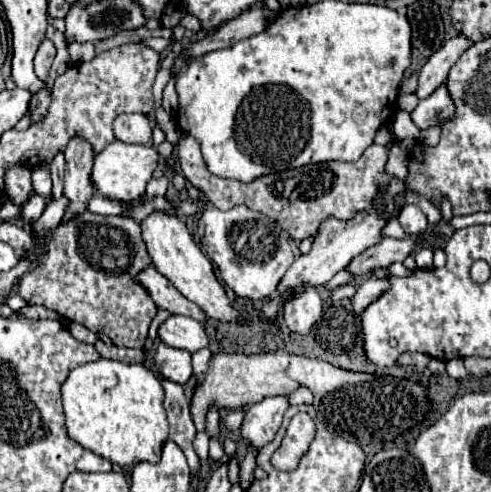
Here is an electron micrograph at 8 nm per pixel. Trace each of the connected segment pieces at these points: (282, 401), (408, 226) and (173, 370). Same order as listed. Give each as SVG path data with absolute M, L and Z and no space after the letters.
M277 395L277 397L267 397L255 405L251 405L245 413L245 421L241 425L241 437L255 445L259 451L265 443L269 443L277 429L281 427L281 419L283 413L289 407L289 399L285 395Z
M405 205L399 213L399 223L407 235L417 235L427 229L427 215L417 205Z
M165 343L157 345L157 351L153 355L155 369L161 377L173 381L173 383L187 383L191 377L191 353L173 349Z

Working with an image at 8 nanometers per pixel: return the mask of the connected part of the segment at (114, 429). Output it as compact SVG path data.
M99 359L73 369L61 387L69 437L85 449L117 463L133 467L141 461L159 463L169 423L163 407L163 385L143 365Z

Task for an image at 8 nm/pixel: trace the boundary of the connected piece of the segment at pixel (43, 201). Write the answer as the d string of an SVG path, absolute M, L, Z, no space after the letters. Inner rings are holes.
M31 195L31 199L27 201L27 205L23 207L23 221L25 223L31 223L31 221L35 221L35 219L39 219L41 215L43 215L43 211L45 211L45 207L51 203L53 199L51 199L51 195L47 195L47 197L43 197L43 195Z

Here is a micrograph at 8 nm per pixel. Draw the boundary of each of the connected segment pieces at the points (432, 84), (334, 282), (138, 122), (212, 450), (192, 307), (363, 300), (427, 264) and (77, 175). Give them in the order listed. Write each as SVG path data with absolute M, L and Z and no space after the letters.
M457 35L457 37L451 37L435 55L429 57L429 61L419 71L419 87L415 91L419 99L429 97L441 83L447 81L449 69L469 49L469 45L471 43L467 43L463 35Z
M343 269L343 271L339 271L327 285L325 285L325 289L335 289L335 287L341 287L341 285L347 285L347 283L351 283L353 281L353 273L349 271L349 269Z
M133 113L133 115L119 115L113 121L113 133L119 141L123 143L137 143L137 145L147 145L151 141L151 125L147 115Z
M211 439L211 443L209 443L209 457L215 459L215 461L221 461L221 463L229 461L229 457L223 453L223 447L217 439Z
M157 269L143 271L143 275L139 275L139 283L143 283L147 287L147 291L151 291L151 297L155 299L155 305L159 309L169 311L171 315L179 313L179 315L193 317L197 321L205 321L205 313L201 311L201 307L191 303L189 299L185 299L167 277L159 275Z
M369 277L365 281L361 281L357 285L357 291L355 295L351 297L351 307L353 307L353 313L363 313L365 307L375 301L383 291L387 291L387 281L385 279L377 279L377 277Z
M421 249L415 255L415 261L419 269L431 269L433 267L433 249Z
M73 135L65 147L65 189L63 193L69 197L71 205L63 219L71 219L71 215L79 215L85 211L85 203L93 197L91 187L91 167L93 167L93 147L81 135Z

